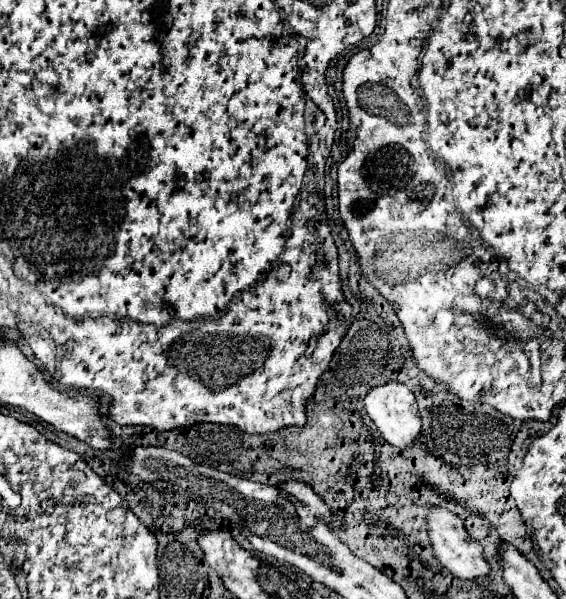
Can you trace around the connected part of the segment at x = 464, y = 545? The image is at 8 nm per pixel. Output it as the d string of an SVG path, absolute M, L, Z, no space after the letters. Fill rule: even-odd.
M428 506L426 524L428 524L428 534L430 534L434 556L444 568L448 568L454 576L464 578L464 580L478 580L488 574L488 562L482 558L480 544L466 532L462 520L454 512L448 512L440 506Z

